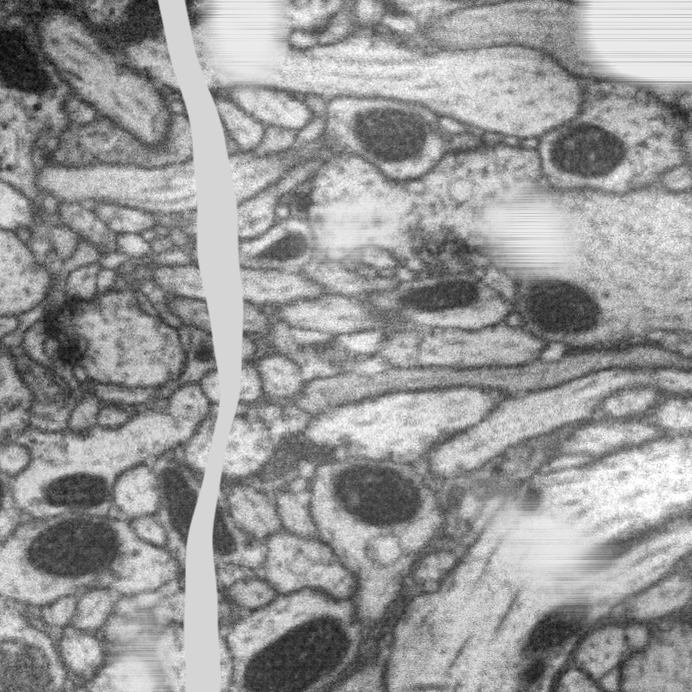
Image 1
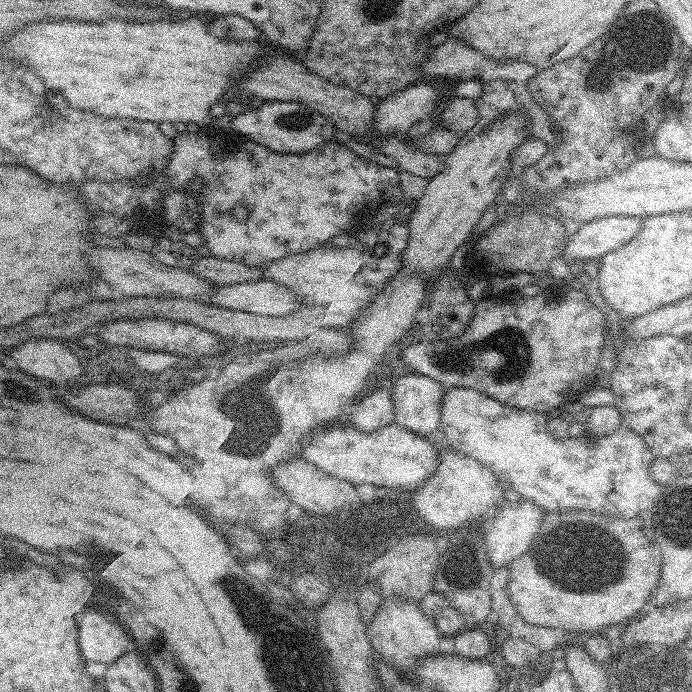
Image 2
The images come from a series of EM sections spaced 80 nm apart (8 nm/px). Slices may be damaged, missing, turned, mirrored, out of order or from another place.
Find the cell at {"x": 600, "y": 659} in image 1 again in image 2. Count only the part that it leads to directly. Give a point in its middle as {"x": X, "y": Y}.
{"x": 101, "y": 640}

